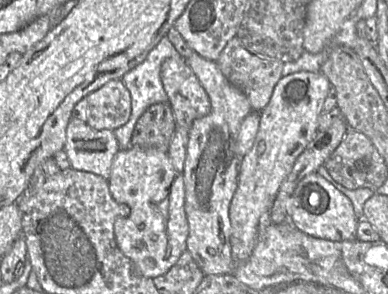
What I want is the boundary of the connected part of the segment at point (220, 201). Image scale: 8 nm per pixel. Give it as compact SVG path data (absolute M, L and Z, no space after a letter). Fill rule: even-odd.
M193 54L187 57L185 62L205 89L211 104L210 112L196 119L188 131L187 153L182 173L185 185L185 213L189 227L186 250L205 275L233 274L235 262L231 253L232 228L229 209L238 187L240 159L235 153L235 145L240 125L253 109L247 96L223 75L215 61Z

